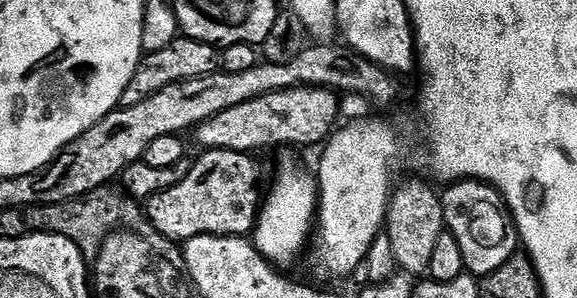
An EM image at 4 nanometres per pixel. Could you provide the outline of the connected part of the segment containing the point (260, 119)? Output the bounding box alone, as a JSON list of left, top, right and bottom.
[194,87,341,154]

